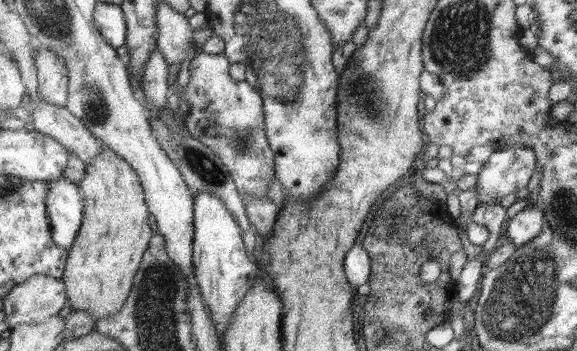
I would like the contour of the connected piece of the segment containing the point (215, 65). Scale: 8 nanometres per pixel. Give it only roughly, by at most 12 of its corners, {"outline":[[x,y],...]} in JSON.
{"outline":[[223,53],[192,58],[185,127],[241,197],[267,195],[264,100]]}

